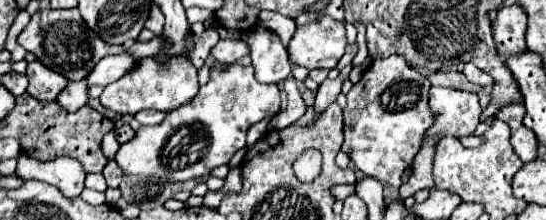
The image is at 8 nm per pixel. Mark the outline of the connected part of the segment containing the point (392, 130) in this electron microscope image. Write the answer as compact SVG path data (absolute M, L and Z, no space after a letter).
M401 54L373 60L361 80L351 86L347 92L347 106L343 108L345 152L363 174L387 182L393 188L401 186L405 164L415 158L425 128L433 124L427 106L429 88L431 82L411 68Z

